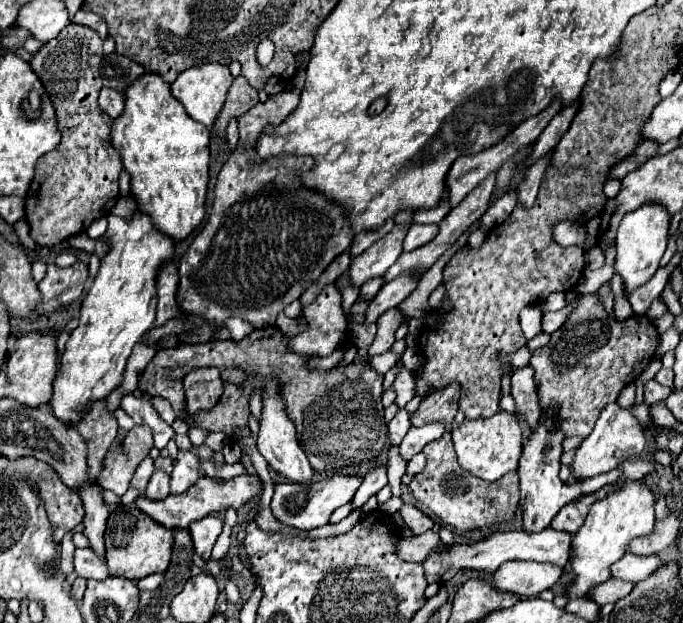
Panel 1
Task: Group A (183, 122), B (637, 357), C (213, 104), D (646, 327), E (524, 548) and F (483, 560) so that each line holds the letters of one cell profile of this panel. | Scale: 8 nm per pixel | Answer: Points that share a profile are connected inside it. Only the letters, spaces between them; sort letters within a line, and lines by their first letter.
A
B D
C
E F

